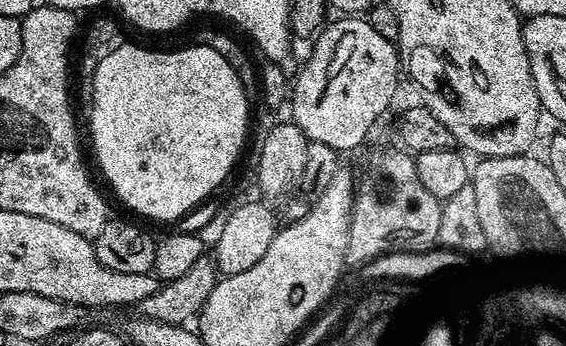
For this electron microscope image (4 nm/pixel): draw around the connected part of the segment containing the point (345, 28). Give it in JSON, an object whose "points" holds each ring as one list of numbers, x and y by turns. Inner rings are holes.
{"points":[[335,18,318,33,315,49,303,64,299,77,289,88,290,119,307,135,310,142,325,142,340,154,351,152,370,132,375,119,387,108,395,83,401,76,399,49,389,38,381,38,365,18]]}

